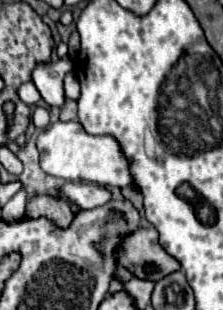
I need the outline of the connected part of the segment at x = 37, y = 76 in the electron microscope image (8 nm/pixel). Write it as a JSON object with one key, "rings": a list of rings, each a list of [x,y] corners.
{"rings":[[[58,60],[58,62],[50,62],[50,64],[40,64],[34,70],[32,82],[36,84],[42,100],[48,106],[58,106],[62,108],[66,102],[64,96],[64,76],[72,70],[72,62],[66,60]]]}

